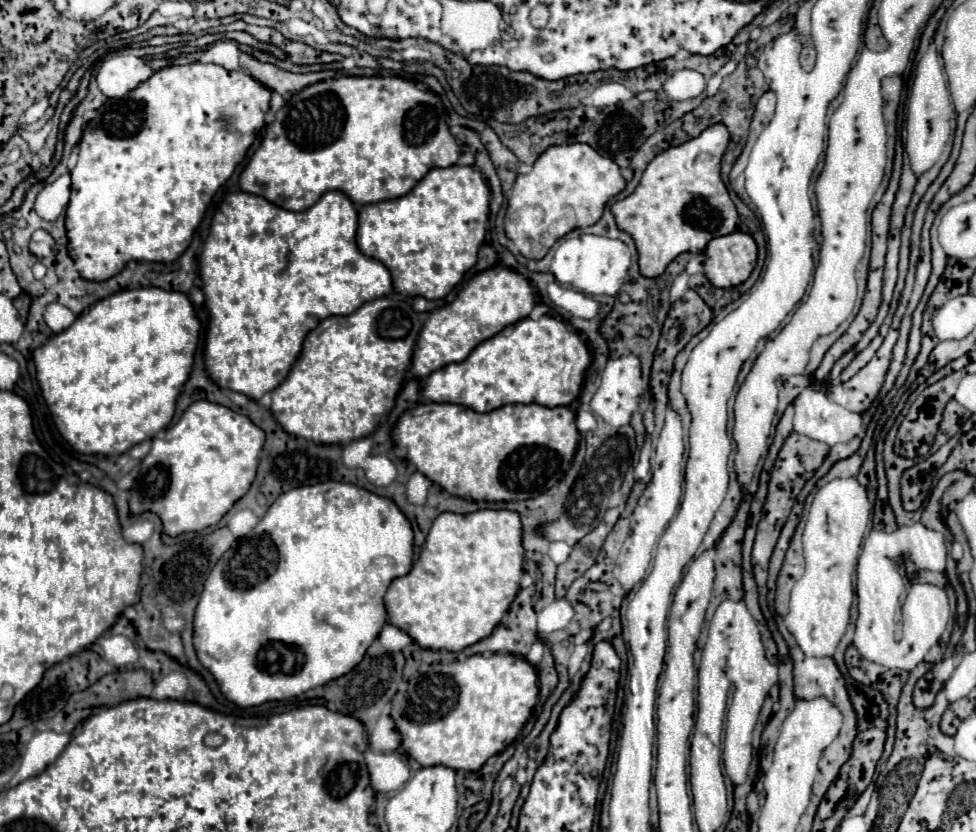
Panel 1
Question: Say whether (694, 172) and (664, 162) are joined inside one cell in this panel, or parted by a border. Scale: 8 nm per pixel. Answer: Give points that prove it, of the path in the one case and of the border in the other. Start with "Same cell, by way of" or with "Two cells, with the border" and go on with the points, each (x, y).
Same cell, by way of (680, 169)

